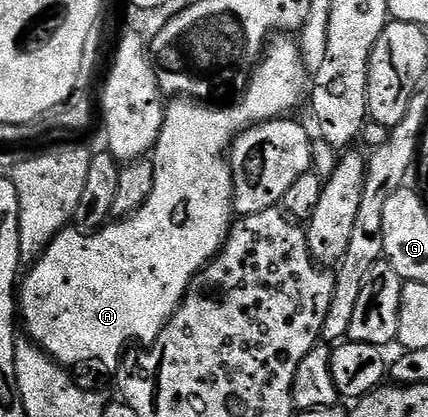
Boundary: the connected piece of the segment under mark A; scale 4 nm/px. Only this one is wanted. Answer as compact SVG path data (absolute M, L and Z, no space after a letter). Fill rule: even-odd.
M276 37L267 44L260 62L256 64L256 69L252 73L252 79L248 82L248 88L242 92L241 99L244 100L237 107L208 107L212 105L204 101L193 101L187 97L180 97L169 102L164 112L162 133L150 155L154 169L154 189L150 189L150 197L146 197L146 201L134 214L117 218L91 233L85 233L83 230L72 231L73 229L60 231L58 237L54 237L54 241L50 241L48 248L40 254L40 258L27 268L28 276L26 276L26 271L18 287L18 315L22 320L23 330L24 327L28 330L27 338L65 369L80 367L83 363L101 363L104 367L116 369L119 368L126 354L126 348L132 345L127 345L127 343L132 343L137 339L140 345L152 344L162 333L165 325L172 320L172 314L180 307L180 302L184 300L184 294L188 291L193 279L222 250L224 242L228 240L228 231L234 222L234 212L232 210L232 165L226 156L229 154L232 140L237 135L241 135L247 127L253 127L256 123L265 123L268 119L287 116L291 112L288 110L299 101L300 94L303 91L305 94L306 75L304 79L304 74L306 74L306 68L303 57L300 55L299 42L292 37Z

